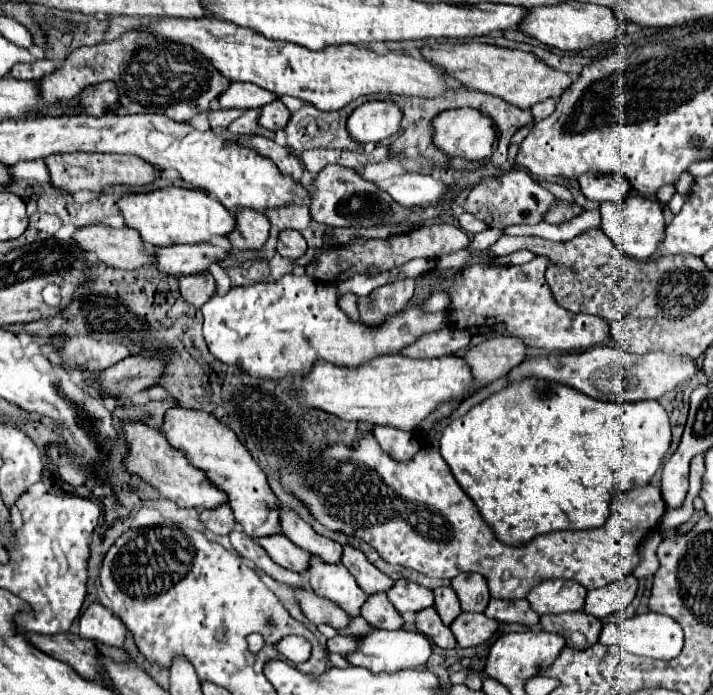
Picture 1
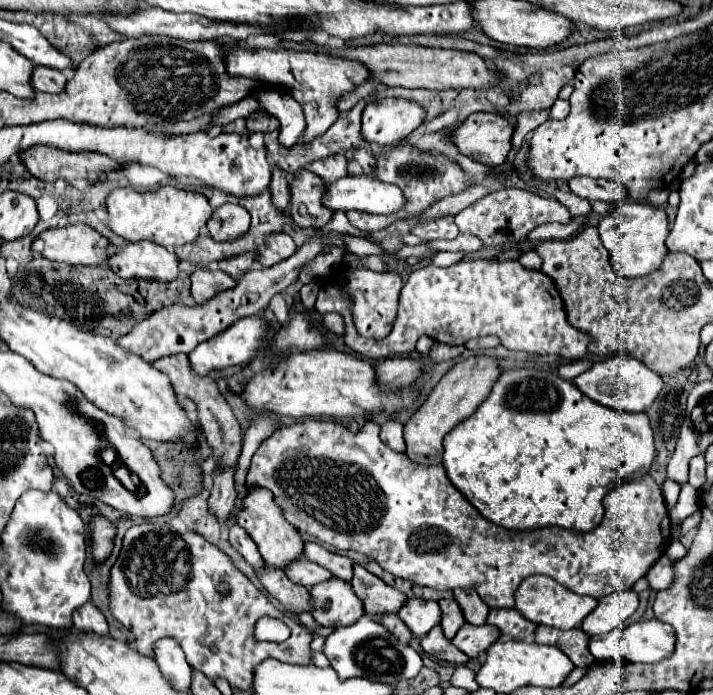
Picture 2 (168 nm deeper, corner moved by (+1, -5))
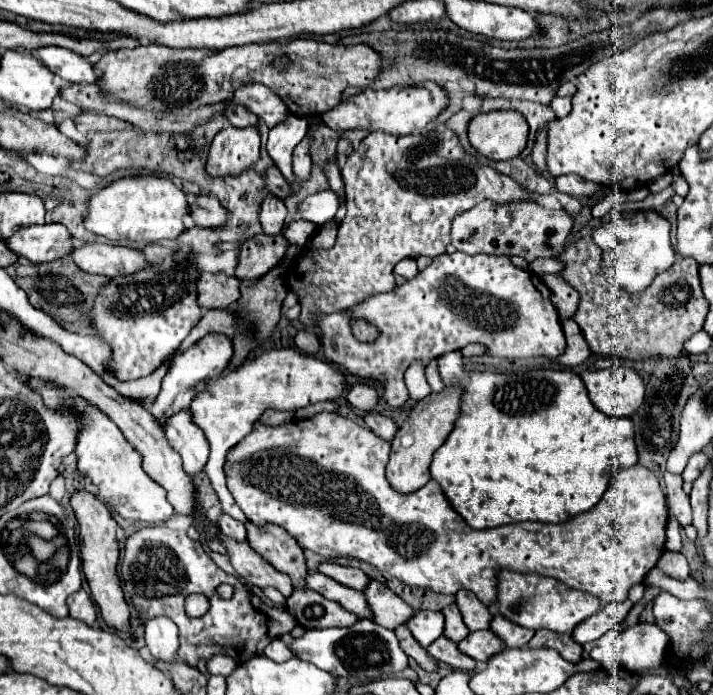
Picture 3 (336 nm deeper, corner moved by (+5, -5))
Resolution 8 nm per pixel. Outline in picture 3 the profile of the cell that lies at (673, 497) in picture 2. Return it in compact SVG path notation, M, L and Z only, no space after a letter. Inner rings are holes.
M664 473L666 489L668 489L668 513L674 517L682 527L692 525L692 511L690 511L690 501L688 495L682 491L682 477L674 473Z

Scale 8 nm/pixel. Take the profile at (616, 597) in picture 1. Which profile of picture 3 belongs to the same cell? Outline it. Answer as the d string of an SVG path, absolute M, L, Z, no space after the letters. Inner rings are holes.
M626 599L626 601L622 601L622 603L606 605L604 609L600 609L598 613L594 613L592 617L584 619L584 621L572 631L572 637L574 637L576 643L580 643L580 645L600 639L606 631L610 631L612 627L616 627L620 621L624 621L624 617L628 615L630 607L632 607L632 601L630 601L630 599Z

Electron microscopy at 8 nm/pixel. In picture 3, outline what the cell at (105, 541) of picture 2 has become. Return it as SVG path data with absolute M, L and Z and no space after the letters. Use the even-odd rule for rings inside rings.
M86 489L76 491L70 497L70 505L72 505L78 525L80 525L80 557L82 557L82 569L84 569L86 581L92 591L92 599L100 607L102 619L108 627L112 627L116 631L132 633L130 607L124 599L124 591L120 587L120 579L116 573L116 565L118 565L118 557L120 557L120 547L118 547L118 539L116 539L118 523L110 515L108 505Z

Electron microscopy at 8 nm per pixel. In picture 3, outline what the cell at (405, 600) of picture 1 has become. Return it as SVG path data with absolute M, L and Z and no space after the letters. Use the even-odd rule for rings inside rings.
M418 611L408 623L408 629L422 647L432 645L444 631L444 615L436 611Z

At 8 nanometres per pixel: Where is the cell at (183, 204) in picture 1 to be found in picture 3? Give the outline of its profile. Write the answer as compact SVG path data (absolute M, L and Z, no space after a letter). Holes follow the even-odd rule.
M154 175L122 177L108 187L96 191L88 201L84 227L110 241L160 241L174 239L184 231L182 217L188 215L186 195L170 181Z

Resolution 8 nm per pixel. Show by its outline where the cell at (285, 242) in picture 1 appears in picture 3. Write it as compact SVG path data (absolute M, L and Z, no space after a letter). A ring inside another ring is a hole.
M254 235L242 243L234 275L242 279L260 279L266 275L286 253L288 241L282 235Z

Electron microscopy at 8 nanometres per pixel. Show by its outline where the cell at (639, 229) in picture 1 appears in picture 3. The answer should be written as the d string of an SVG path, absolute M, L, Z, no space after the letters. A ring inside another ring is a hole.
M612 211L610 218L604 227L598 227L592 235L604 253L604 273L624 291L640 293L658 273L670 269L676 261L676 253L670 243L670 223L656 211L626 212L624 218L621 213Z

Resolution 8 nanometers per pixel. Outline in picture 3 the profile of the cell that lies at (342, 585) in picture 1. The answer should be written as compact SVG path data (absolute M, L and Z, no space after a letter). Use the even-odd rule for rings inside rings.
M306 587L294 589L286 599L288 613L304 629L326 629L326 627L352 627L356 623L354 615L342 611L338 603L310 591Z

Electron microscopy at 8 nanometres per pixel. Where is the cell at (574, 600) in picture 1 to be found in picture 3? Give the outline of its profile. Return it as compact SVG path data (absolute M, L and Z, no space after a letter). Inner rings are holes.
M502 569L498 573L498 613L532 631L538 629L550 629L556 633L572 633L572 629L582 623L586 617L598 613L600 609L600 599L584 593L584 591L576 591L570 589L568 585L564 585L562 581L554 579L554 577L546 577L546 575L538 575L538 573L518 573L518 571L506 571Z

